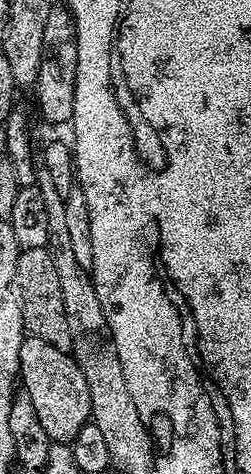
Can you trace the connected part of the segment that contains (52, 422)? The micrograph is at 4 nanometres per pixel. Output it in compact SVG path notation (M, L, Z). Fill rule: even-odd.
M23 337L18 377L21 389L28 392L36 407L36 420L40 420L44 432L48 432L54 442L73 442L76 432L91 421L88 380L84 380L84 372L80 372L73 353L56 348L56 344L48 344L48 340Z

